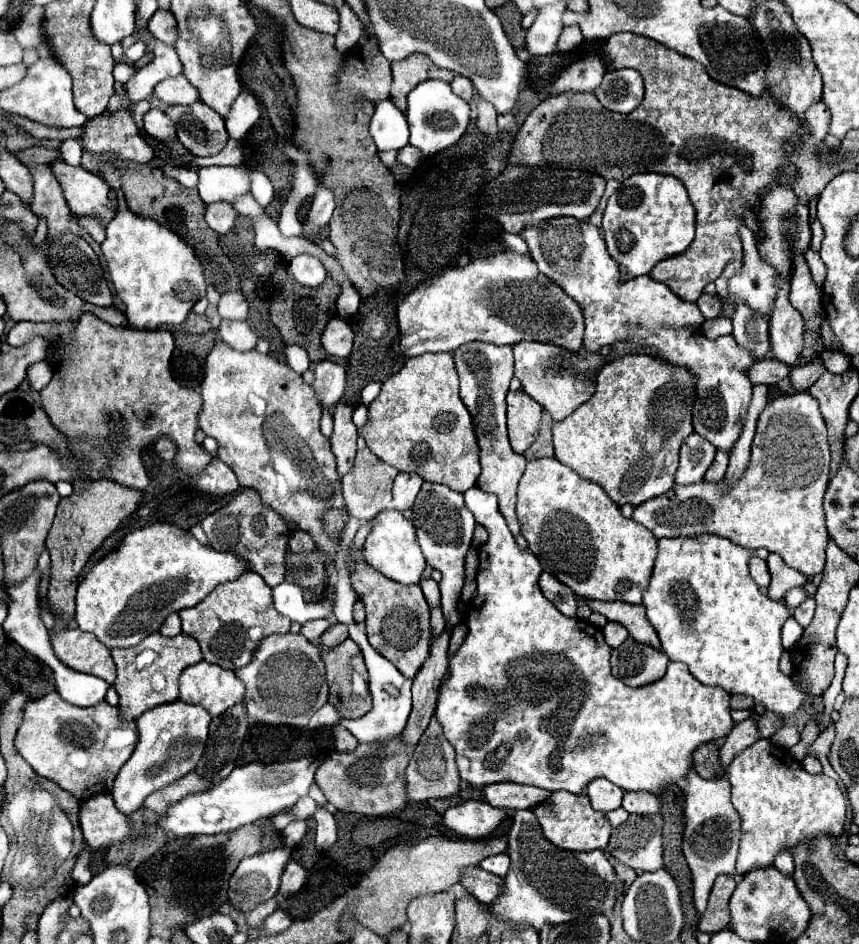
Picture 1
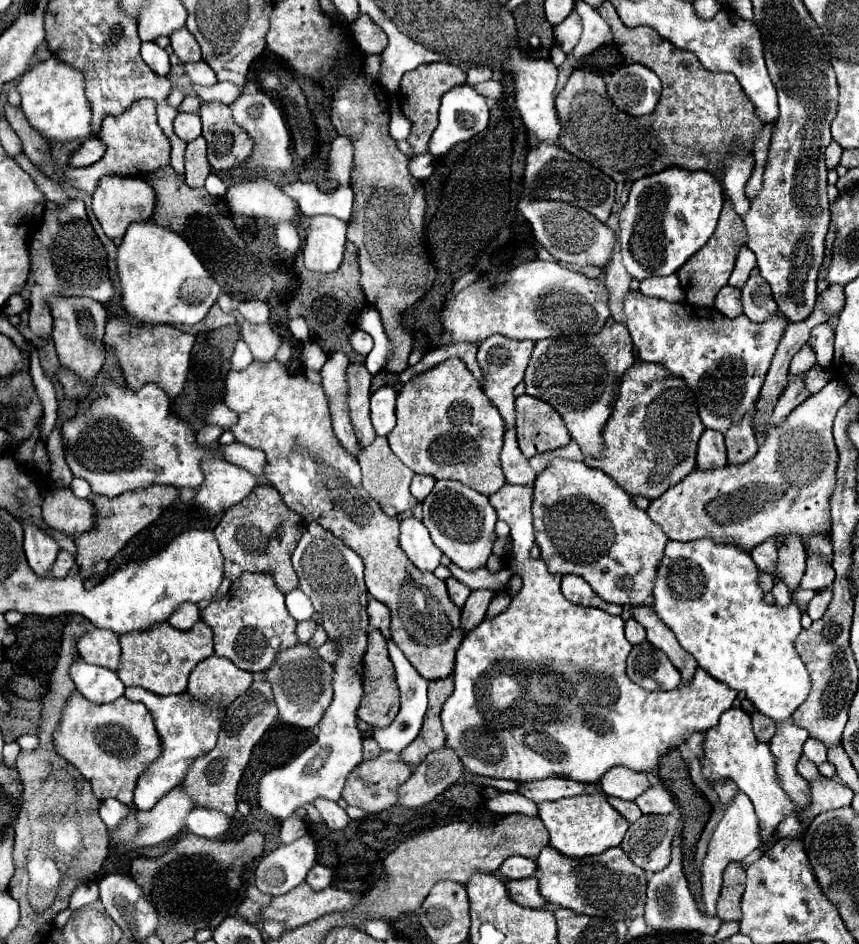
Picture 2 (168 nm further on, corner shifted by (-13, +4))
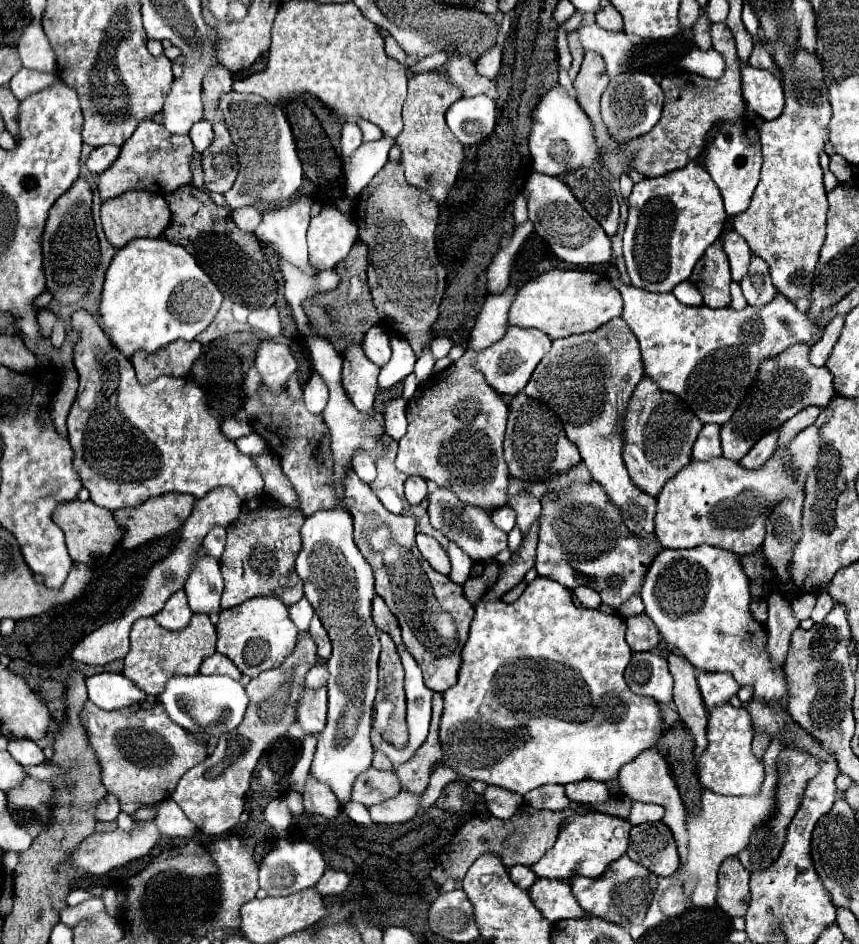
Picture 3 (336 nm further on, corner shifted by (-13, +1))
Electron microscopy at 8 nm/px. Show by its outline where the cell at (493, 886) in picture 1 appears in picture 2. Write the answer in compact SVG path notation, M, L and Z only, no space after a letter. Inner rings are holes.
M528 877L528 879L520 879L520 881L506 881L506 885L508 885L510 897L518 905L534 907L534 909L544 909L548 905L548 901L544 901L544 897L540 897L536 877Z

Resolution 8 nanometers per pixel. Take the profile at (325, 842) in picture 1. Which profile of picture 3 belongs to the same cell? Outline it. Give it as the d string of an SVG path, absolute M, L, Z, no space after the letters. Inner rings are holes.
M308 778L302 796L304 796L304 808L310 814L318 814L324 818L336 818L336 814L340 812L340 804L334 792L326 784L320 784L312 778Z

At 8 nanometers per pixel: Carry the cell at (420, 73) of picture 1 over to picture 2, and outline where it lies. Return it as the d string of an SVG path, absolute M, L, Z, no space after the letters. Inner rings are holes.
M424 63L412 69L412 73L404 73L402 83L400 83L400 97L402 105L400 111L412 121L412 131L408 135L408 143L412 145L412 155L422 155L428 151L428 141L438 125L438 107L440 107L440 97L458 85L466 83L466 75L460 67L450 65L450 63Z

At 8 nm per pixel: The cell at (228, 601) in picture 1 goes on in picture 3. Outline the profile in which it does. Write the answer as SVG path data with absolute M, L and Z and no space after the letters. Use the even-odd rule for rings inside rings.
M256 596L244 604L222 610L216 630L216 652L228 656L248 678L256 678L260 672L280 666L292 654L298 642L298 630L288 616L288 608L276 596Z

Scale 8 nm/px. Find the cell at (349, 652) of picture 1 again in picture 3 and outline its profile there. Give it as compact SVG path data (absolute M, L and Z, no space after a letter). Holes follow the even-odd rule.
M380 634L380 660L378 660L378 694L374 700L374 718L372 718L372 728L390 744L394 746L404 746L406 744L406 700L404 700L404 670L400 664L400 656L396 652L396 646L388 634Z

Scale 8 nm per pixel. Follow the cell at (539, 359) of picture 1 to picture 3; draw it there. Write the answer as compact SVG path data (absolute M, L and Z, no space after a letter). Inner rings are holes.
M616 318L600 326L596 332L554 340L550 352L538 362L522 392L544 402L558 414L568 440L578 446L592 480L598 482L610 500L620 506L626 526L638 536L654 538L656 498L634 486L622 460L622 420L632 390L642 376L644 366L638 340L626 322Z

